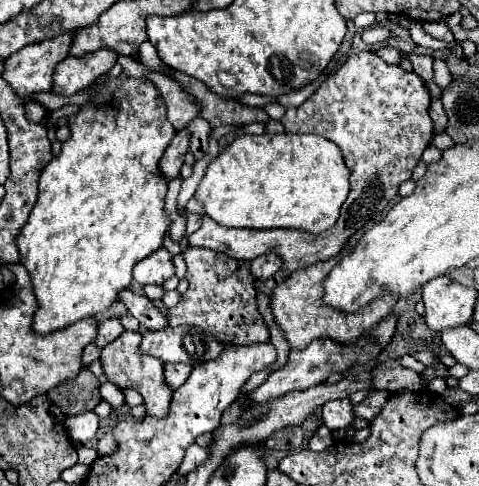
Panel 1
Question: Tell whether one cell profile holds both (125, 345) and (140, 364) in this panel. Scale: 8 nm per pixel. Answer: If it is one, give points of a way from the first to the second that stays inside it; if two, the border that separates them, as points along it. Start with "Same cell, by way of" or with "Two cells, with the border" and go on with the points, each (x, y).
Same cell, by way of (131, 356)

